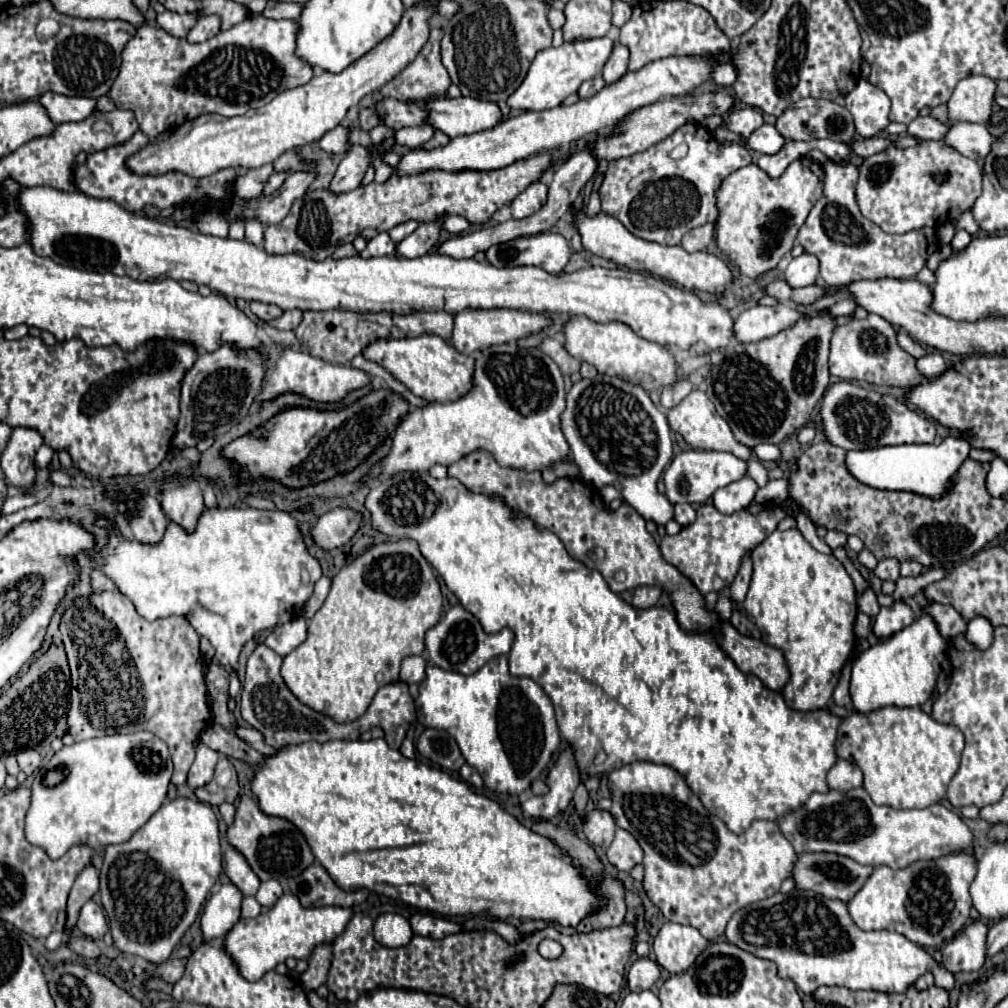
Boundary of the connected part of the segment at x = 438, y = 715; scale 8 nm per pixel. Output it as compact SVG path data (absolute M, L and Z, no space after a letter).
M506 655L490 659L474 675L444 671L428 663L426 679L420 683L420 695L416 699L416 715L422 725L448 731L456 739L460 753L464 755L468 765L478 769L484 785L496 793L520 795L522 791L530 789L532 781L542 775L542 771L548 767L560 747L560 733L550 699L546 697L542 687L528 677L518 677L512 681Z

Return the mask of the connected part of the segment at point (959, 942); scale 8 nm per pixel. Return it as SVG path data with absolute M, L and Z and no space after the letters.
M980 920L971 922L960 935L942 947L942 965L950 973L980 970L986 959L988 929Z

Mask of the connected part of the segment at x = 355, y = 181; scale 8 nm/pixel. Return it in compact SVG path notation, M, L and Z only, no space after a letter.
M352 145L352 149L344 155L344 159L340 161L332 183L330 183L330 193L348 193L352 189L356 189L362 183L362 177L366 173L366 167L372 163L372 157L368 153L368 149L364 149L362 145Z

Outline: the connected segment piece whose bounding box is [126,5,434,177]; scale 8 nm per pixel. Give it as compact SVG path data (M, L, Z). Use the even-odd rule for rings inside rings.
M426 5L426 9L406 9L394 33L344 71L322 71L306 85L286 89L264 107L248 109L242 117L228 119L210 113L186 121L168 137L154 139L138 153L130 155L126 159L126 167L136 175L164 175L170 171L180 171L190 177L208 177L226 167L256 169L266 163L274 163L284 151L318 141L322 133L334 129L334 125L340 125L352 105L358 105L362 97L372 95L376 89L394 79L410 61L414 61L430 33L428 19L432 15L434 9L430 9L430 5Z

